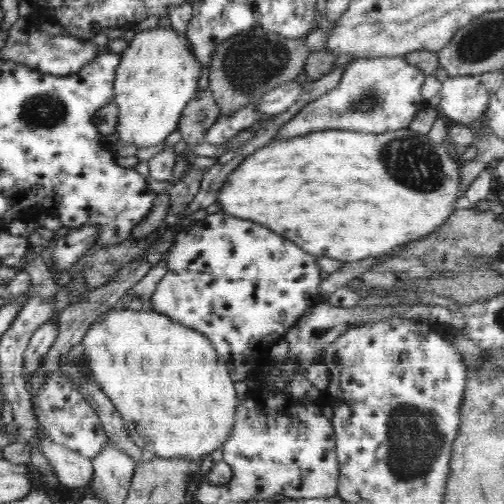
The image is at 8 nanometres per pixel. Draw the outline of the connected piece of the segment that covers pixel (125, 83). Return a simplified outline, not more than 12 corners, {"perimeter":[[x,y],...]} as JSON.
{"perimeter":[[141,28],[121,54],[119,144],[154,146],[194,98],[178,31]]}

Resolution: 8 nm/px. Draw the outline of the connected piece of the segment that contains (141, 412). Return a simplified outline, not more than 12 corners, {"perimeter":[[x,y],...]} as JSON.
{"perimeter":[[119,305],[81,340],[135,446],[220,448],[241,405],[212,341]]}

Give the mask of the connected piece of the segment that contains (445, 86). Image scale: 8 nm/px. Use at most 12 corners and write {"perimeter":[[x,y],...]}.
{"perimeter":[[480,75],[448,77],[438,112],[470,126],[484,117],[491,92]]}

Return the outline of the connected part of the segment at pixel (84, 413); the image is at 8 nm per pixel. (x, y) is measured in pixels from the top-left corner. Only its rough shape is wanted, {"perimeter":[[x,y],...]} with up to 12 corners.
{"perimeter":[[67,378],[28,381],[42,435],[86,458],[108,441]]}

